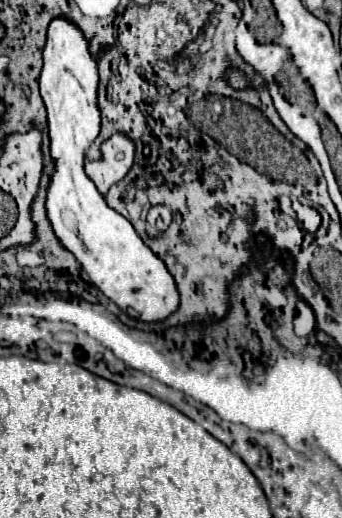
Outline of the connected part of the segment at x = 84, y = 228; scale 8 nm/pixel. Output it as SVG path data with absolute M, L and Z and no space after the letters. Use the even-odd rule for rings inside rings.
M55 17L49 23L39 85L47 107L51 155L55 159L55 175L51 177L47 193L47 217L53 223L55 235L77 257L99 291L117 303L119 309L133 307L139 311L143 323L165 321L181 303L173 275L163 259L143 243L135 227L105 203L103 195L83 171L85 151L101 129L97 101L99 71L85 33L65 17Z

